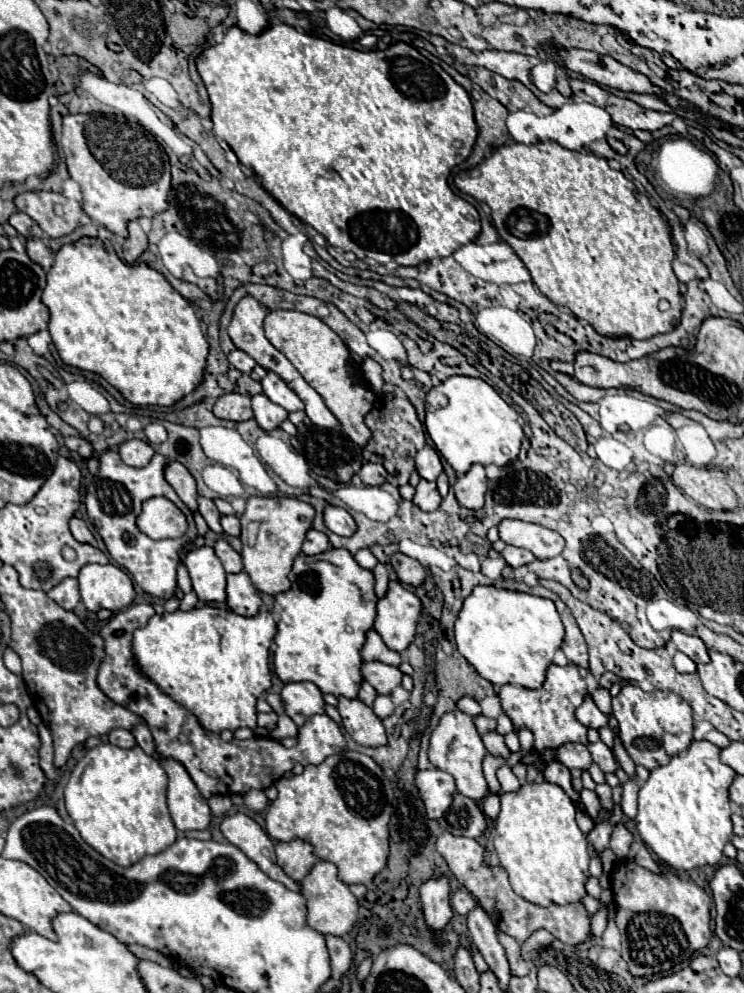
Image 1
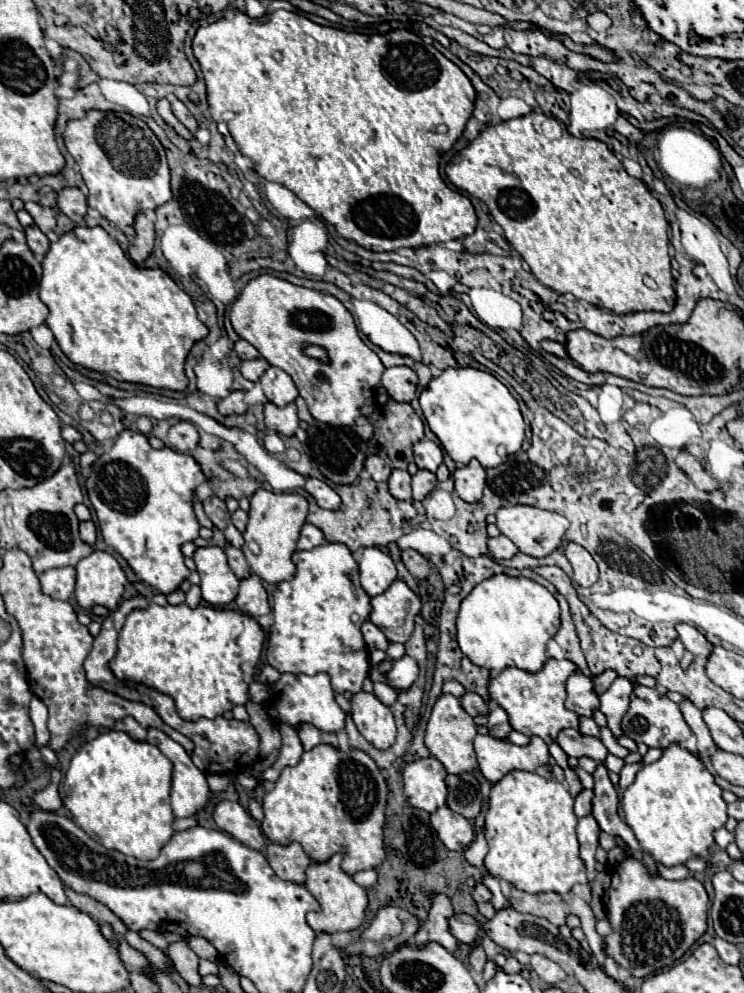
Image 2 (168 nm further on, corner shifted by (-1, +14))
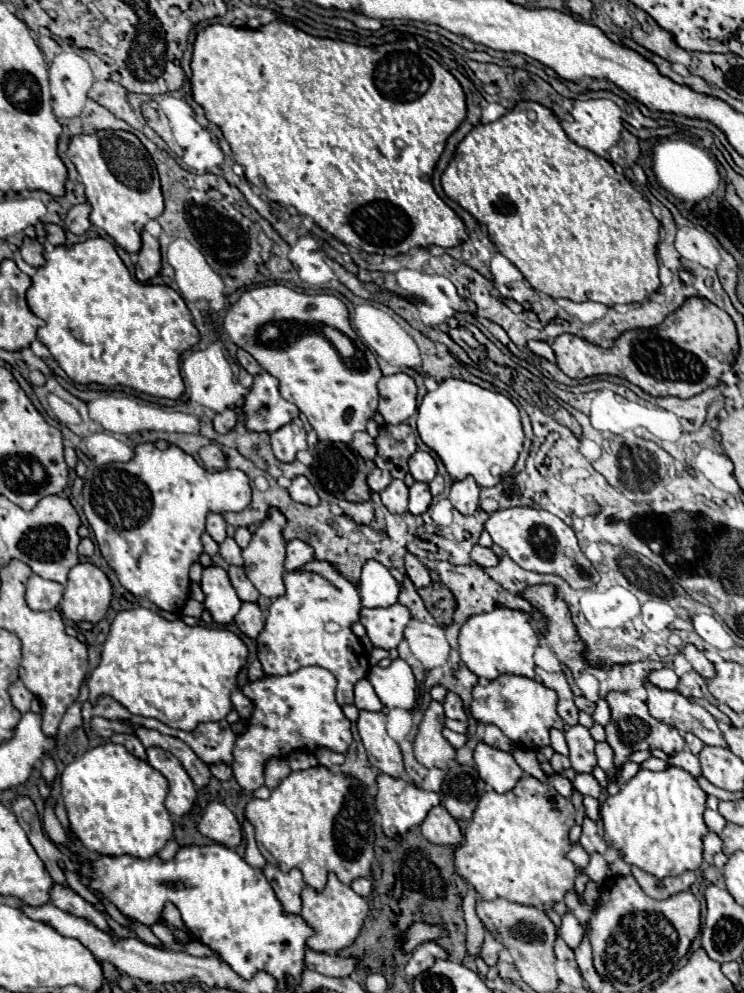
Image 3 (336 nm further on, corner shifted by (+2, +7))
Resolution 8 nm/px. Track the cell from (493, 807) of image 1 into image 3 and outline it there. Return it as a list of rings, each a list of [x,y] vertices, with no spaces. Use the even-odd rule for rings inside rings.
[[[486,931],[486,939],[484,939],[484,947],[482,947],[480,957],[492,967],[492,965],[498,963],[498,955],[500,955],[500,951],[502,951],[502,943],[496,941],[496,939]]]

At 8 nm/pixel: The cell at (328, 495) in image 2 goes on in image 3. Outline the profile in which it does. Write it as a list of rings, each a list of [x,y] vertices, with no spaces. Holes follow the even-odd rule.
[[[294,477],[288,493],[296,503],[304,503],[304,505],[318,505],[320,503],[314,487],[310,485],[310,481],[306,477]]]

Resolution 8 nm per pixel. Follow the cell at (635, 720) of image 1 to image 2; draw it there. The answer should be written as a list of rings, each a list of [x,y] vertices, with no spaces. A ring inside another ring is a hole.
[[[635,686],[631,692],[631,704],[627,714],[623,716],[623,734],[635,740],[637,744],[647,744],[649,748],[667,748],[671,742],[683,744],[691,736],[691,728],[687,726],[679,706],[667,698],[659,688]]]

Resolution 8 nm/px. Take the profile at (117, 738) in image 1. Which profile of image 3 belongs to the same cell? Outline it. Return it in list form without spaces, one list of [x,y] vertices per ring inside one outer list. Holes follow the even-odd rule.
[[[112,735],[110,741],[112,741],[112,743],[120,743],[120,745],[124,745],[134,757],[146,761],[146,749],[144,749],[144,745],[140,743],[140,739],[138,739],[136,735]]]

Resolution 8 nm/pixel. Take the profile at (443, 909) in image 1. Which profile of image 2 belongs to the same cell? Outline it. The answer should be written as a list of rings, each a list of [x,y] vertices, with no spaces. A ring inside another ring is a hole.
[[[435,892],[435,894],[429,896],[429,902],[431,902],[429,916],[419,926],[417,934],[411,938],[411,944],[423,946],[427,942],[439,942],[443,948],[453,952],[457,948],[457,940],[455,940],[455,936],[451,934],[451,928],[449,928],[449,918],[453,916],[451,898],[447,894]]]

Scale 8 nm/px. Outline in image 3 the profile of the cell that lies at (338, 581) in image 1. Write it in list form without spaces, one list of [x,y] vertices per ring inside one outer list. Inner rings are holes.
[[[312,559],[302,569],[284,575],[286,593],[272,601],[266,625],[256,639],[258,659],[266,675],[294,673],[300,667],[320,665],[328,669],[336,681],[338,705],[354,703],[354,685],[370,671],[368,653],[362,641],[354,635],[352,623],[358,621],[360,595],[356,585],[346,581],[330,563]],[[326,623],[336,623],[338,631],[328,631]]]

